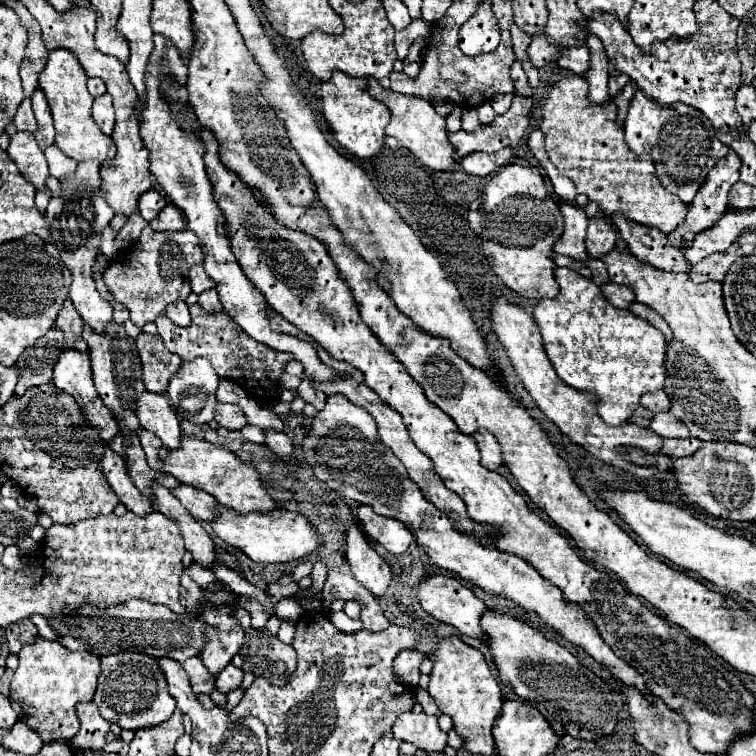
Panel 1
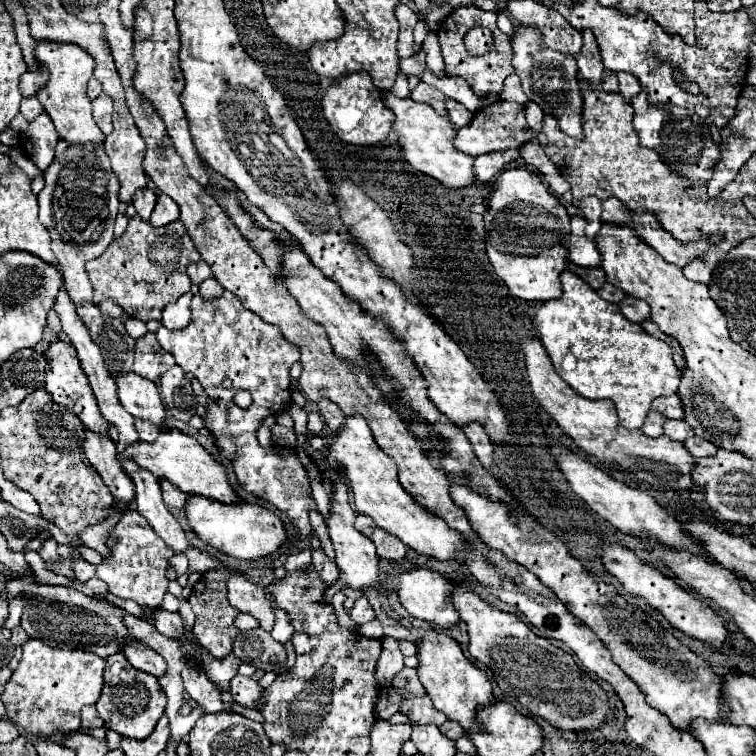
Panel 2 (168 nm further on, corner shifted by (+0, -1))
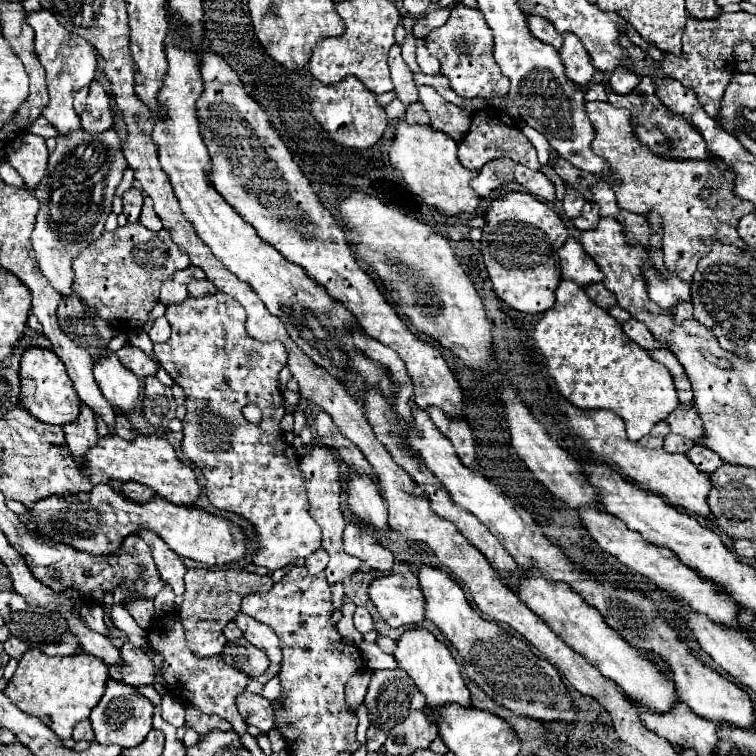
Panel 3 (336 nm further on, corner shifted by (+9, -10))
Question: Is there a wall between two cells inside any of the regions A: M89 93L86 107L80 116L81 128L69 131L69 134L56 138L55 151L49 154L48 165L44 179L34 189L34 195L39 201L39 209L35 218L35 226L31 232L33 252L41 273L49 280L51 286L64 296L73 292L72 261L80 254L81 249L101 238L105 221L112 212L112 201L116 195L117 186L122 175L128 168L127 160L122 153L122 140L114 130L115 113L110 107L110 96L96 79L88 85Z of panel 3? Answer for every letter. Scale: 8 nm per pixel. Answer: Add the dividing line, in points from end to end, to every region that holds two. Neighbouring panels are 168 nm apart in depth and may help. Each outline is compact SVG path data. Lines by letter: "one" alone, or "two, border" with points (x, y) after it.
A: two, border (113, 127), (111, 126), (99, 133), (90, 133), (81, 128)

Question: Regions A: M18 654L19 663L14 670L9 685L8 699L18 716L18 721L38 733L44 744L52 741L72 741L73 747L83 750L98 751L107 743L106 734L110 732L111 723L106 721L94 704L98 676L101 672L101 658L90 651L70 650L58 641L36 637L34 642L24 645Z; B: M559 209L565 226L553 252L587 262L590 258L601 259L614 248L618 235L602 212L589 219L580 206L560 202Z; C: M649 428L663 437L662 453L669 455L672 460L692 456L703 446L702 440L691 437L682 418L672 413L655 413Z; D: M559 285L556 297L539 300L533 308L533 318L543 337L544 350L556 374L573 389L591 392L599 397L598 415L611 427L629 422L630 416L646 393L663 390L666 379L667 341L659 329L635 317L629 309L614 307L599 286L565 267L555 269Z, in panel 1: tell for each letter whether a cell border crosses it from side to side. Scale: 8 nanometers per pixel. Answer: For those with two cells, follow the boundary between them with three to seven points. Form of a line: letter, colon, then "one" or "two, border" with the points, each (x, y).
A: two, border (92, 701), (83, 701), (75, 708), (79, 720), (79, 728), (71, 740)
B: two, border (589, 219), (584, 245), (586, 252), (591, 257)
C: two, border (690, 436), (676, 437), (663, 438)
D: one

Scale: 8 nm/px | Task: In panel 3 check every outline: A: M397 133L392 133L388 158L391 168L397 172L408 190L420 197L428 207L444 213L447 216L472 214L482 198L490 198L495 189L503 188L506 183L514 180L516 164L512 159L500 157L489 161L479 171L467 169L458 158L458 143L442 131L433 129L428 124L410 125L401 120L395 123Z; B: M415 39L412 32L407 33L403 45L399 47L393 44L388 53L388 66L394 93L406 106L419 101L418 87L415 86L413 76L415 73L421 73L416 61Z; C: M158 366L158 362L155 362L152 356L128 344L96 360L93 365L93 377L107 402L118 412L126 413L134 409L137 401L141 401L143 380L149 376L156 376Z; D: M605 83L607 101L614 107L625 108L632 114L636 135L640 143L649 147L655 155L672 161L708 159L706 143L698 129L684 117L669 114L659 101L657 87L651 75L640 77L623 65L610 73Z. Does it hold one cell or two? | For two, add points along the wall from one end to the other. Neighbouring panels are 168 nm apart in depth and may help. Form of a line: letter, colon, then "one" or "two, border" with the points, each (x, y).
A: two, border (478, 171), (469, 184), (482, 197)
B: two, border (400, 47), (402, 60), (414, 73)
C: two, border (114, 353), (118, 360), (142, 381)
D: two, border (641, 77), (640, 81), (624, 94), (615, 91), (609, 82)

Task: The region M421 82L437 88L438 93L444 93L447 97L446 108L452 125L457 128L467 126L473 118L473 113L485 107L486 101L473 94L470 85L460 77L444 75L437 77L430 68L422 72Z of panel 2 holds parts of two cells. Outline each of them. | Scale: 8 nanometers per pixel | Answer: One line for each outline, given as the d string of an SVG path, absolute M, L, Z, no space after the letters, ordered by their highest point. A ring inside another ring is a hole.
M425 68L422 72L421 82L437 88L438 93L444 93L447 98L460 102L470 113L476 113L478 109L485 107L486 101L473 94L470 85L460 77L444 75L437 77L430 68Z
M447 98L446 100L447 116L449 116L452 125L457 128L462 128L462 126L467 126L473 118L473 113L470 113L463 104Z

